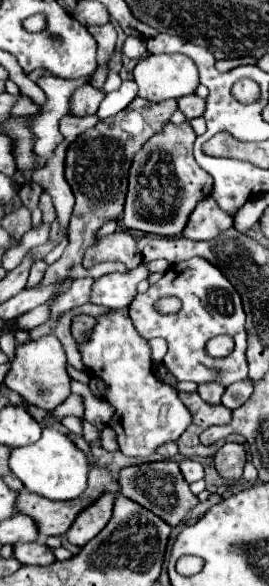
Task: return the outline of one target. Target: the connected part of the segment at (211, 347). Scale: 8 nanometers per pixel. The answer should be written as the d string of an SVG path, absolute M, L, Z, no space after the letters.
M218 336L218 338L212 338L206 346L208 346L206 348L208 356L224 358L224 356L228 356L234 350L234 340L230 340L230 336Z

